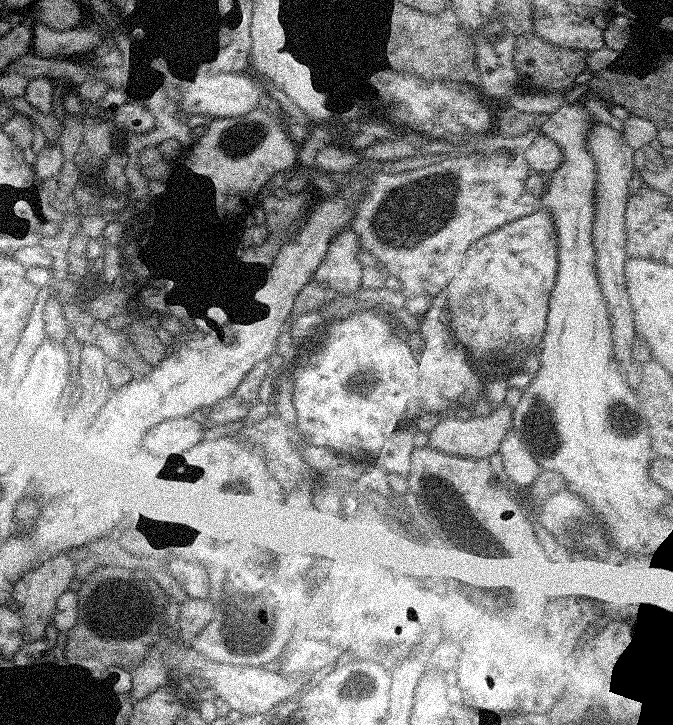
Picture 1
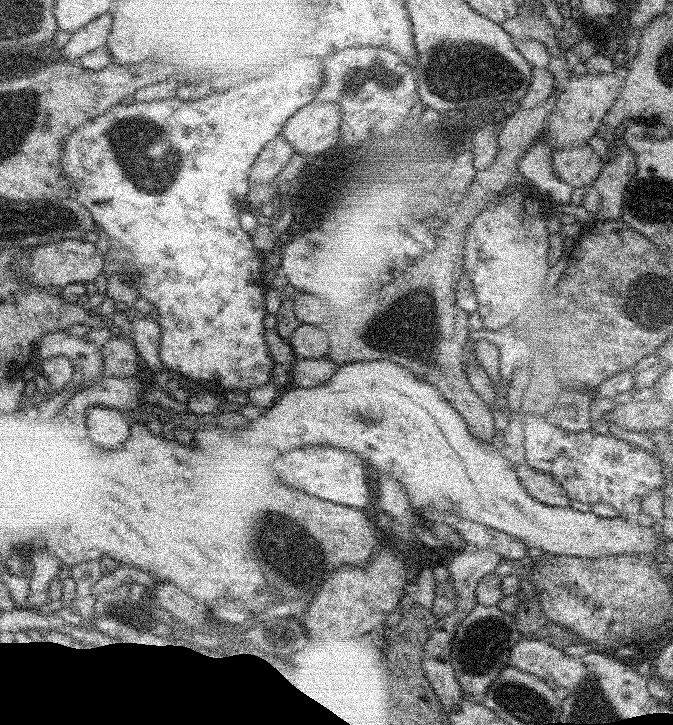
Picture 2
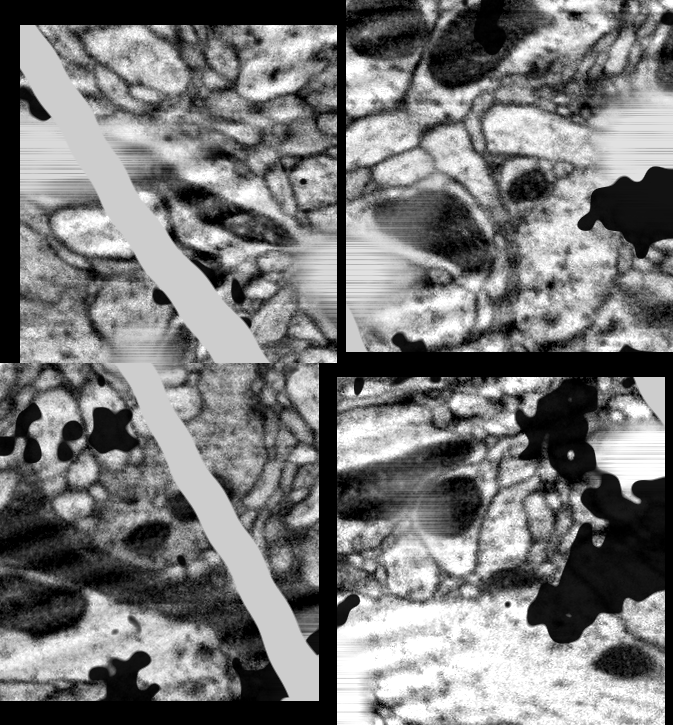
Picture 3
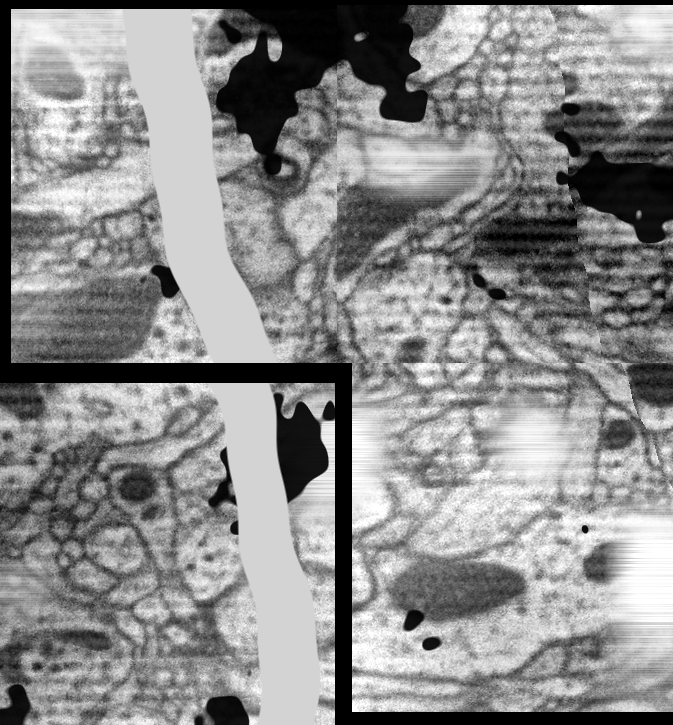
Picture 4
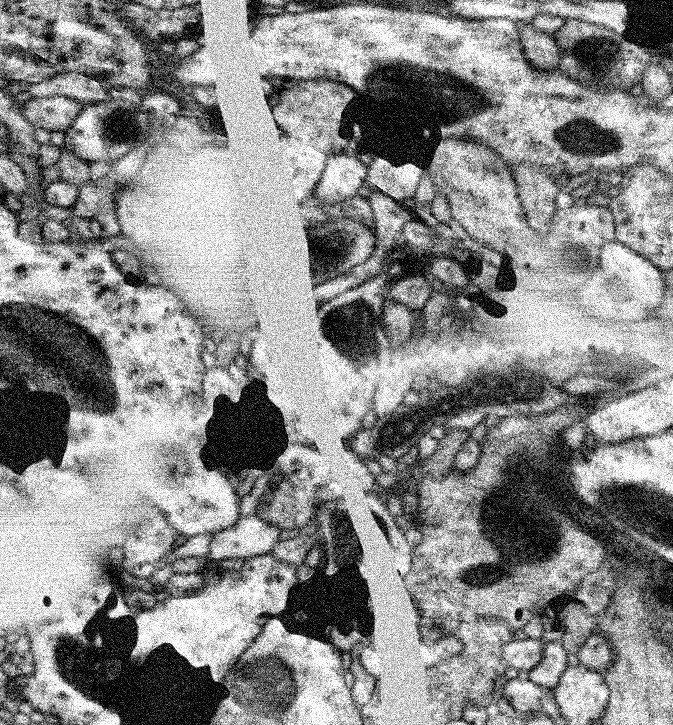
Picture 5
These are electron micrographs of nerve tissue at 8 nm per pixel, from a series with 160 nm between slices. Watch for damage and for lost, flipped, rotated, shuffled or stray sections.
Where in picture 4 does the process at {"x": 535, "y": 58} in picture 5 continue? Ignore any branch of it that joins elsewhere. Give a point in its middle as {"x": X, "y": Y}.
{"x": 553, "y": 662}

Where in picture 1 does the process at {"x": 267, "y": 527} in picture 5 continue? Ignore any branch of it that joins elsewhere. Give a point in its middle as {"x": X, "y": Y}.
{"x": 174, "y": 434}

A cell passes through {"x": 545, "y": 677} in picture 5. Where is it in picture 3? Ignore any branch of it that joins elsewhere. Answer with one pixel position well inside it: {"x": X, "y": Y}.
{"x": 84, "y": 472}

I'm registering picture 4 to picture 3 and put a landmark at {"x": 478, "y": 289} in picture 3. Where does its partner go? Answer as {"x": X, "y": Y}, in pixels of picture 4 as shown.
{"x": 337, "y": 283}

